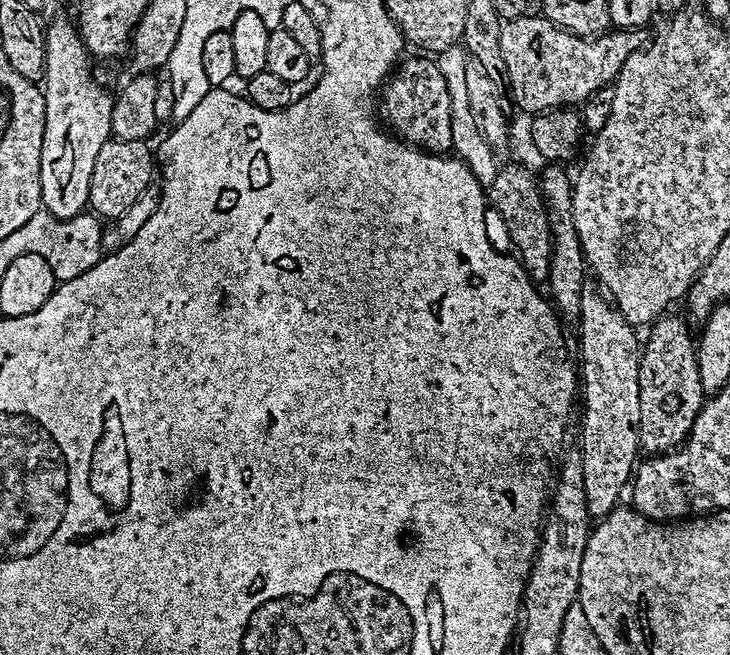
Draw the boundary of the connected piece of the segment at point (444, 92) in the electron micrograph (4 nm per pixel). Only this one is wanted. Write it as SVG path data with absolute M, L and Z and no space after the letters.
M424 54L416 55L420 56L412 56L409 60L401 59L398 67L387 77L386 83L379 89L379 119L383 121L391 135L413 148L419 148L421 152L451 153L453 151L451 98L446 78L440 73L435 59Z

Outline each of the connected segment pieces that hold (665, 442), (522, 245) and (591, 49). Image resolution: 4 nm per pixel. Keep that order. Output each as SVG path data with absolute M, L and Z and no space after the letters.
M661 315L647 329L648 341L643 341L640 354L640 446L648 454L667 454L679 449L692 433L694 422L706 403L706 393L698 376L693 335L688 334L683 319L680 321L678 317L668 315Z
M508 164L497 171L492 185L486 188L486 200L494 211L500 215L512 244L516 247L515 255L524 267L525 274L533 282L544 282L550 270L550 254L552 253L552 235L548 225L548 215L544 209L544 196L540 193L537 177L532 176L528 168L520 164Z
M542 14L519 16L517 20L507 21L502 30L502 50L508 67L507 87L512 88L513 98L531 114L547 114L569 106L583 105L598 89L609 87L615 81L626 58L637 51L636 36L637 33L632 30L608 30L591 38L575 36L547 20Z

